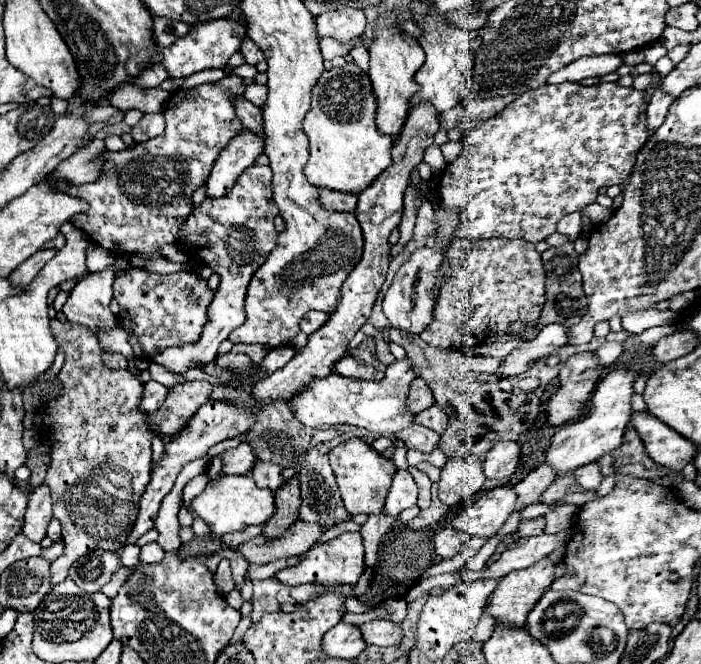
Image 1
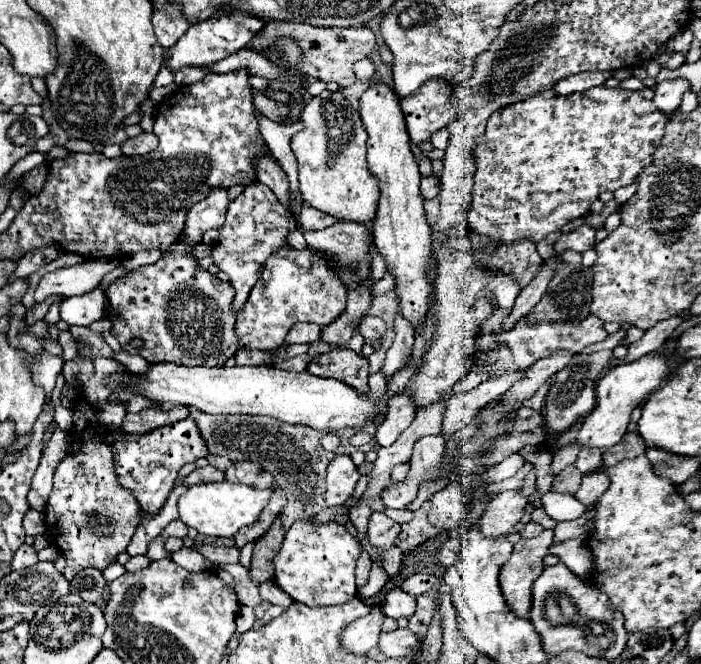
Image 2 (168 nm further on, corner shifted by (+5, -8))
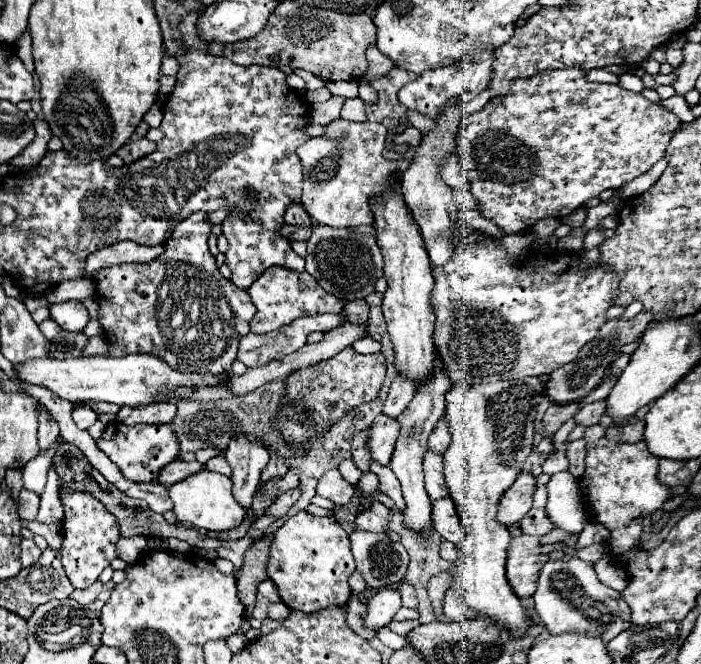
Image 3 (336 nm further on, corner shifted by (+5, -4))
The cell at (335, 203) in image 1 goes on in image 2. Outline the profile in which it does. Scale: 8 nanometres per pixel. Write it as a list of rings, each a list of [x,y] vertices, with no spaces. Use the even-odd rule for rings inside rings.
[[[304,206],[300,210],[296,222],[298,222],[300,232],[308,232],[308,230],[324,230],[324,228],[336,224],[338,220],[334,220],[334,216],[326,216],[324,212],[318,212],[316,208]]]

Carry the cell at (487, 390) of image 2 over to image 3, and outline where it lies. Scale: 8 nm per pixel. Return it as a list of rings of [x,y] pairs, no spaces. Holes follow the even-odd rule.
[[[440,418],[434,432],[430,434],[428,438],[428,446],[438,452],[438,454],[444,454],[446,448],[450,444],[450,430],[448,430],[448,424],[446,424],[446,418]]]

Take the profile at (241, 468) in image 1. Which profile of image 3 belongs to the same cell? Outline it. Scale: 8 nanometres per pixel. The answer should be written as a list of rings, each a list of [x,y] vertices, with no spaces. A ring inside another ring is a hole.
[[[174,460],[174,462],[170,462],[166,468],[162,468],[158,480],[160,480],[160,484],[164,484],[164,486],[172,486],[172,484],[176,484],[176,482],[180,482],[180,480],[184,480],[184,478],[200,472],[200,470],[204,470],[204,468],[206,468],[206,466],[200,464],[200,462],[196,462],[196,460],[194,460],[194,462]]]

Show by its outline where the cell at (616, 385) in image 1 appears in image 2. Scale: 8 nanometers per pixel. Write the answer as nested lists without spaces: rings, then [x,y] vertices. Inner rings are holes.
[[[648,352],[636,362],[614,366],[606,376],[600,378],[596,388],[596,408],[586,416],[582,430],[578,432],[578,440],[582,448],[612,448],[616,446],[628,430],[630,414],[636,406],[640,406],[660,384],[670,376],[670,368],[666,364],[664,354]]]

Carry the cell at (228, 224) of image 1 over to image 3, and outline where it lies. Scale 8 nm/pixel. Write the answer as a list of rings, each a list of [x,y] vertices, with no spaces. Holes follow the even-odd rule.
[[[228,216],[222,222],[222,232],[228,240],[228,250],[224,256],[226,256],[226,266],[232,270],[230,280],[242,290],[248,290],[252,282],[270,266],[286,266],[298,272],[304,270],[304,258],[292,250],[290,240],[278,236],[278,230],[270,232],[268,228],[262,228],[262,224],[254,224],[250,216]]]

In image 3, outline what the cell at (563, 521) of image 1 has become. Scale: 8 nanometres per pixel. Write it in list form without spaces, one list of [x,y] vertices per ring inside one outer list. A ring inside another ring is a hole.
[[[520,534],[512,538],[506,558],[506,578],[520,596],[520,600],[528,600],[536,588],[538,572],[548,562],[548,554],[540,552],[538,536]]]

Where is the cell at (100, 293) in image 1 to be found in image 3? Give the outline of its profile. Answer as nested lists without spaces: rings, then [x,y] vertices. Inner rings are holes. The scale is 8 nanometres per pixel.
[[[68,300],[62,304],[50,304],[50,316],[64,330],[70,330],[70,332],[82,332],[90,320],[86,306],[78,300]]]

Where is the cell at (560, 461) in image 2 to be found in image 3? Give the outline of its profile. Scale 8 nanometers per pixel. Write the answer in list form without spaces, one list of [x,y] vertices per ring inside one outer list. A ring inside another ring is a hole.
[[[600,400],[600,402],[594,402],[594,404],[584,406],[584,408],[574,416],[574,420],[576,420],[578,426],[582,426],[582,428],[590,428],[590,426],[594,426],[594,424],[600,422],[604,410],[606,410],[606,402]]]

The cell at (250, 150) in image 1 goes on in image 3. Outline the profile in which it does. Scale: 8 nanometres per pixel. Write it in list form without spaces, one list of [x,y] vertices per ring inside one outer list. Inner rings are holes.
[[[194,212],[182,220],[166,242],[162,256],[150,264],[124,264],[98,272],[94,280],[98,282],[98,302],[100,306],[100,324],[110,342],[110,356],[128,356],[138,352],[150,352],[164,358],[174,370],[180,372],[212,372],[224,374],[230,372],[230,366],[238,352],[238,342],[244,334],[250,332],[250,320],[256,314],[256,308],[246,290],[240,290],[234,282],[226,280],[208,250],[210,220],[206,212]]]

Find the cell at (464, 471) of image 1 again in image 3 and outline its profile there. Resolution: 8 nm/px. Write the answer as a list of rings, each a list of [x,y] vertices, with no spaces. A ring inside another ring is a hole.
[[[450,496],[432,502],[432,526],[444,540],[454,542],[456,546],[462,544],[464,528],[462,528],[462,522],[458,520],[458,514]]]

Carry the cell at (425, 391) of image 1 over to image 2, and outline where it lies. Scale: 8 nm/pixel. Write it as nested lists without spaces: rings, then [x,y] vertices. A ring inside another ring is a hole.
[[[402,392],[396,398],[388,400],[388,414],[384,422],[376,430],[376,442],[380,446],[392,446],[396,438],[412,424],[416,416],[416,406],[412,400],[408,400],[408,394]]]

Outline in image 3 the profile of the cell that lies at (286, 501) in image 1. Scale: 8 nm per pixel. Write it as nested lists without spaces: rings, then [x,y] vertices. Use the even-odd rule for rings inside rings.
[[[262,538],[262,542],[250,544],[250,548],[244,554],[244,564],[238,570],[236,584],[238,584],[238,596],[246,606],[246,618],[250,616],[254,604],[256,604],[256,586],[266,580],[266,568],[270,558],[270,538]]]

